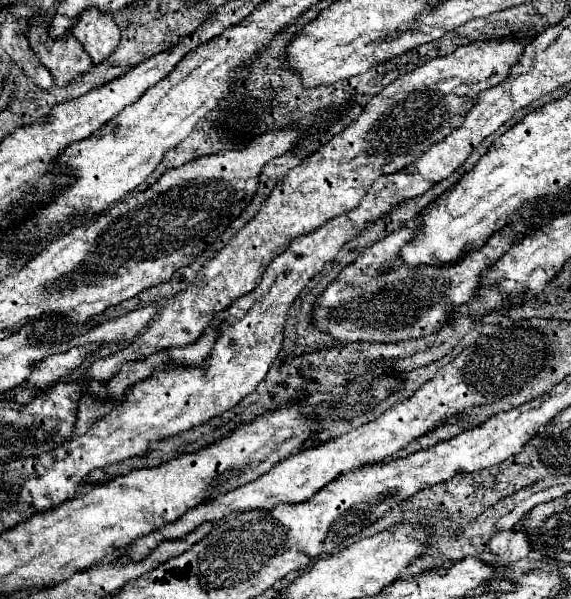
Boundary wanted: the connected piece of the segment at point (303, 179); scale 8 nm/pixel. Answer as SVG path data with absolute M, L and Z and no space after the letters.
M499 41L499 45L475 43L457 47L451 55L429 59L421 67L397 77L381 93L369 99L351 125L333 135L319 151L287 173L281 185L277 185L271 197L263 203L261 211L233 235L227 247L207 261L189 289L165 301L157 317L131 345L107 357L99 357L87 369L85 377L107 381L131 359L145 359L163 349L193 343L195 337L213 323L219 311L227 309L235 299L251 293L259 285L263 269L283 253L295 237L311 233L311 229L317 229L339 213L351 211L359 205L361 197L377 177L405 169L431 149L431 145L443 141L461 127L463 117L479 99L479 93L499 85L521 53L523 45L519 41Z

